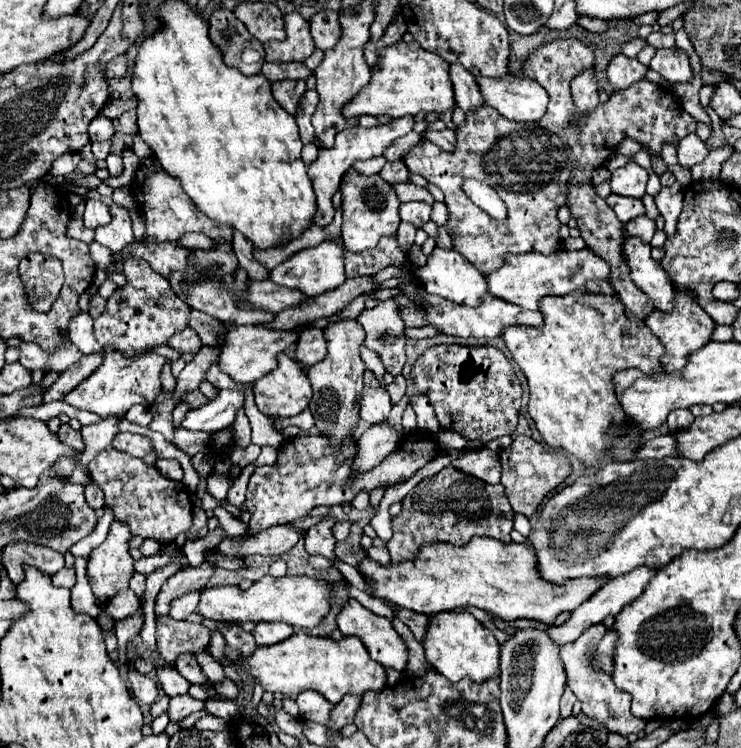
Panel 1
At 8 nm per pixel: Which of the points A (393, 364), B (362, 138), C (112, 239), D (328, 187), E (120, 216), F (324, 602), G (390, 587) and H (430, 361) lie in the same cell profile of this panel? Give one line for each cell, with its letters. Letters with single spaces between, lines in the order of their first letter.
A
B D
C E
F
G
H

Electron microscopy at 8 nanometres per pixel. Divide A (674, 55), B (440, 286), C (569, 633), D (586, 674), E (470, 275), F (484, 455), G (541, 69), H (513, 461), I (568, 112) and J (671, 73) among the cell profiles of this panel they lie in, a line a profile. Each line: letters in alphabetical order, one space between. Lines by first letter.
A J
B E
C
D
F
G I
H

